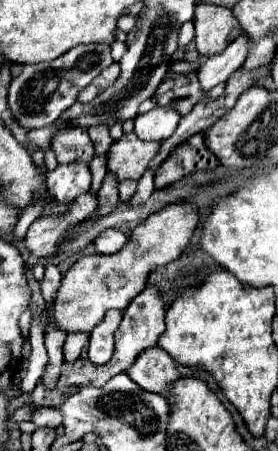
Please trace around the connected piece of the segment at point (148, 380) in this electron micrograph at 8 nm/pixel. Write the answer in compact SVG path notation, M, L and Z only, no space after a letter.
M154 346L150 350L144 350L136 358L134 366L128 370L128 376L142 390L168 396L170 382L176 382L176 378L180 378L180 372L172 356L168 356L162 348Z

